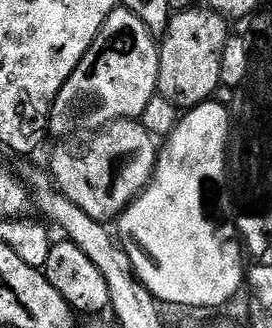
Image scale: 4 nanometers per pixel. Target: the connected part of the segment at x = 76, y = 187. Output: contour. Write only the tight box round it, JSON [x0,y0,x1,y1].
[48,120,158,223]

